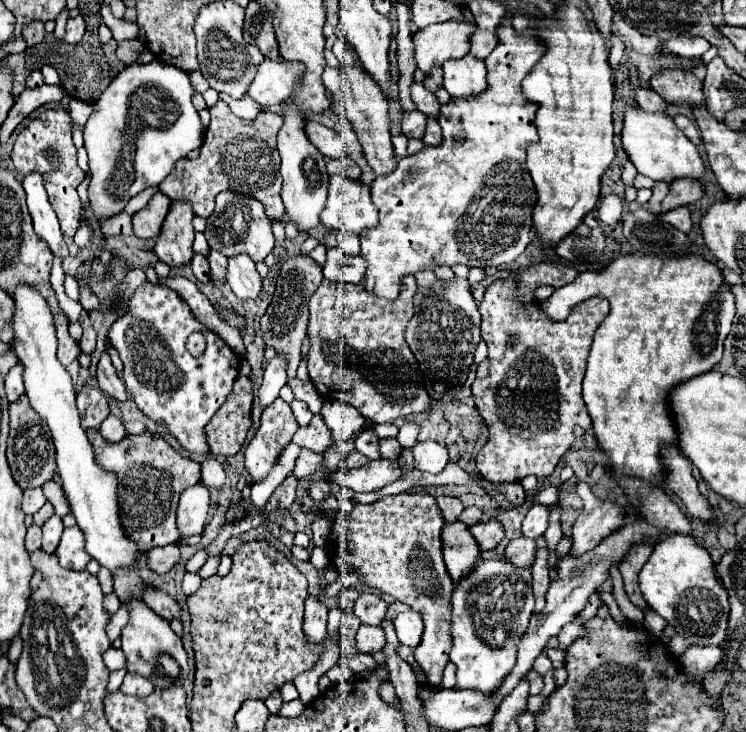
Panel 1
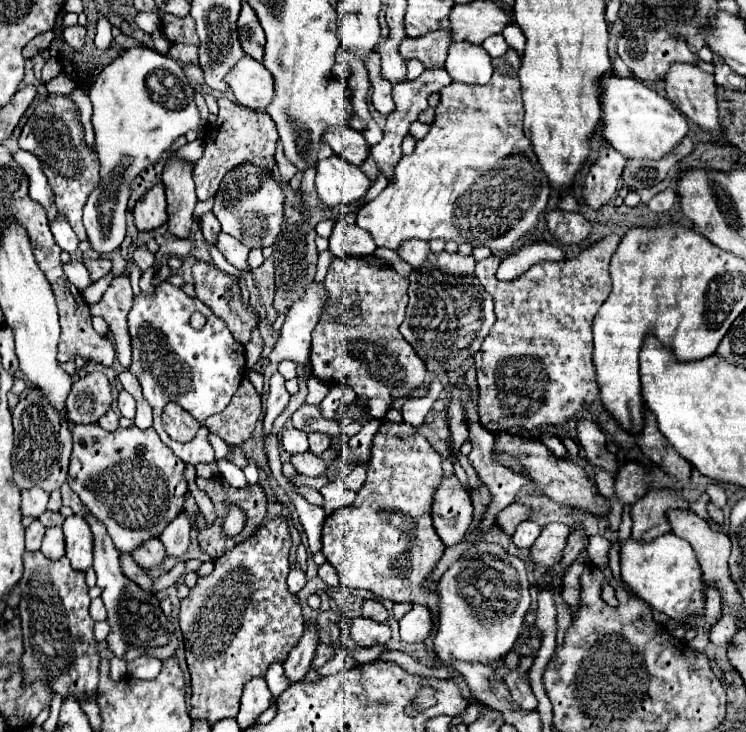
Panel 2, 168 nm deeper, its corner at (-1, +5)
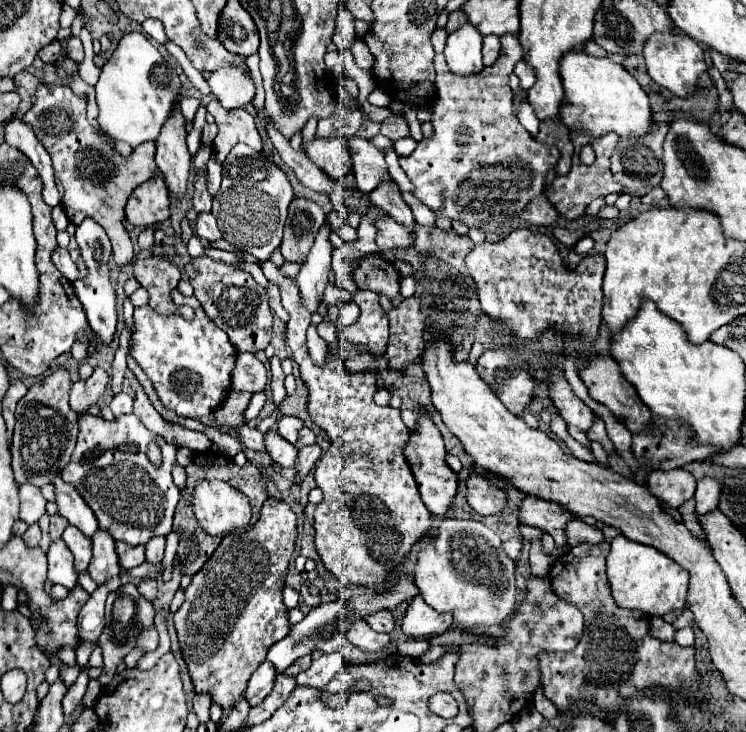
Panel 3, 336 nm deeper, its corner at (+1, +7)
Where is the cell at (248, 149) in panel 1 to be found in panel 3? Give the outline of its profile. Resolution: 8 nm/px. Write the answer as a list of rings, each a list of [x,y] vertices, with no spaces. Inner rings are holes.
[[[212,100],[206,108],[214,116],[216,126],[218,126],[218,134],[214,138],[216,162],[224,162],[224,158],[228,156],[232,146],[236,146],[240,142],[248,144],[256,152],[262,150],[262,138],[256,130],[254,116],[250,112],[246,112],[244,108],[226,110],[226,108],[222,108],[222,104],[218,100]]]

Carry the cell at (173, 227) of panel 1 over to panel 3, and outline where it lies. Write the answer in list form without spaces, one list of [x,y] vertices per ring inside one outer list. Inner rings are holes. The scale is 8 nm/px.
[[[180,108],[174,110],[174,118],[166,122],[156,144],[156,166],[164,174],[164,182],[172,198],[184,198],[190,172],[190,152],[186,146],[186,122]]]

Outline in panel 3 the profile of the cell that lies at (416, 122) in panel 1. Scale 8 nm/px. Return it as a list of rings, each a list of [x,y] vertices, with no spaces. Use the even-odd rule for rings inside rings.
[[[410,136],[400,138],[400,140],[396,140],[396,142],[394,142],[394,148],[396,148],[396,152],[398,152],[400,156],[412,154],[412,152],[414,152],[414,146],[416,146],[416,140],[414,140],[414,138],[410,138]]]

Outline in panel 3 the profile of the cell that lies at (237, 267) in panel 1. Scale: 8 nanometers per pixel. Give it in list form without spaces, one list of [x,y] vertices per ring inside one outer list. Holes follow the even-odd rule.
[[[198,214],[198,224],[196,224],[196,232],[202,240],[214,242],[214,240],[222,240],[222,232],[214,220],[212,214]]]

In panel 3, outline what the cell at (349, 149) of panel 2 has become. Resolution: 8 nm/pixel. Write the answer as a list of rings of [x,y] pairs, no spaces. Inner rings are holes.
[[[350,136],[348,146],[354,164],[356,184],[362,192],[370,192],[374,190],[374,186],[378,186],[382,178],[390,178],[384,162],[384,152],[380,148],[358,136]]]

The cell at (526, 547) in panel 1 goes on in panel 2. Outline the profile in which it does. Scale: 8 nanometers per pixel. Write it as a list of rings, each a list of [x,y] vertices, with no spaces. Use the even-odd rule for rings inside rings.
[[[564,524],[544,526],[538,540],[530,548],[532,562],[542,566],[554,566],[562,558],[562,550],[566,548],[568,536],[570,536],[570,528]]]

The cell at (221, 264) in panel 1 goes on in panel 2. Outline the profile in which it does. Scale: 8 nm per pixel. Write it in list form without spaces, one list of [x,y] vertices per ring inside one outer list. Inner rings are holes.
[[[206,212],[204,216],[202,216],[202,234],[204,234],[204,238],[210,242],[210,244],[214,244],[216,242],[216,236],[218,236],[218,232],[220,232],[220,222],[216,220],[216,216],[212,214],[212,212]]]

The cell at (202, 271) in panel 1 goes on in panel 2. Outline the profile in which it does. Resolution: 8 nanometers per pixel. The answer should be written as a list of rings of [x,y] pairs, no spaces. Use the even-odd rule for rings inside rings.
[[[194,262],[194,266],[192,266],[192,278],[194,278],[194,286],[196,286],[196,298],[202,300],[206,306],[210,306],[212,312],[220,320],[226,322],[226,326],[230,328],[232,336],[240,344],[248,344],[252,330],[258,328],[258,324],[260,324],[260,314],[250,304],[244,304],[238,280],[234,280],[226,272],[220,272],[214,264],[208,264],[208,262]]]

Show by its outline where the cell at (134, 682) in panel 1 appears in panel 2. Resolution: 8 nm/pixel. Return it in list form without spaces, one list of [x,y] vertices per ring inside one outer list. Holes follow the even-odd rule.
[[[148,654],[138,656],[136,660],[128,662],[128,674],[134,678],[144,678],[144,680],[156,678],[156,674],[160,674],[160,668],[162,668],[162,662]]]

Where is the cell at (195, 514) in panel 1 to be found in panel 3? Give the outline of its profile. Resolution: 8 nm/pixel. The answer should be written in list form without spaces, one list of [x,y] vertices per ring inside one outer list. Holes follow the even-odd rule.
[[[154,536],[146,544],[146,562],[160,564],[162,558],[164,558],[164,548],[166,548],[166,538],[164,536]]]

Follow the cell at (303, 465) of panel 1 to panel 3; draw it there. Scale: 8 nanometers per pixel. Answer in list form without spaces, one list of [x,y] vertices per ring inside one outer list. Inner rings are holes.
[[[282,416],[278,420],[278,434],[288,440],[290,444],[298,442],[298,430],[302,428],[302,420],[294,418],[294,416]]]

